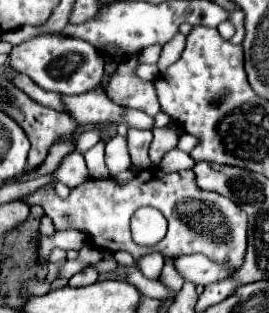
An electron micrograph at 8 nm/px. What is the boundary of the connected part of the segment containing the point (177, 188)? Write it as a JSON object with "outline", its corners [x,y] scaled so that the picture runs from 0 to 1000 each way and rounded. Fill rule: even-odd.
{"outline":[[[554,534],[509,553],[509,565],[494,565],[480,585],[435,585],[428,572],[331,572],[309,591],[264,604],[249,636],[227,636],[197,591],[160,591],[138,610],[123,610],[115,623],[78,629],[78,642],[108,649],[108,655],[152,655],[167,668],[167,681],[182,687],[182,700],[204,719],[204,738],[242,738],[242,732],[286,732],[309,738],[316,751],[331,751],[331,770],[368,789],[368,796],[405,796],[405,802],[480,802],[494,815],[494,827],[517,827],[532,815],[565,802],[599,802],[613,821],[665,821],[665,815],[710,815],[710,808],[755,808],[792,834],[851,834],[851,847],[866,859],[888,859],[911,821],[911,776],[918,776],[918,693],[911,681],[844,629],[822,629],[807,617],[777,617],[777,610],[747,610],[725,585],[725,553],[717,546],[665,546],[665,553],[606,553],[599,540]],[[517,661],[576,661],[591,668],[621,712],[621,751],[569,789],[524,792],[494,764],[487,764],[487,732],[480,732],[480,706],[487,687],[502,681],[502,668]]]}

